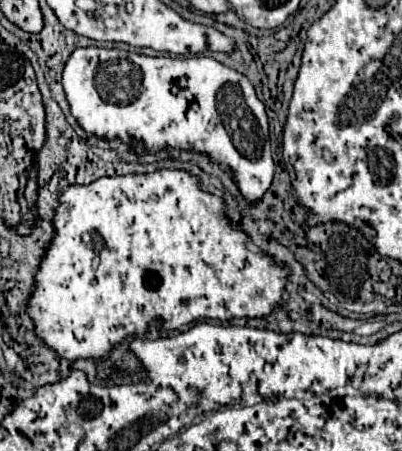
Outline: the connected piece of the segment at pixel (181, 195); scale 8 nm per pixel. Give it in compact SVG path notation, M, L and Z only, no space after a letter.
M162 169L148 175L126 175L126 177L102 177L90 185L70 185L60 195L62 205L58 207L54 225L56 225L56 237L46 251L40 271L36 275L36 291L30 297L30 317L36 325L36 333L40 339L46 341L48 347L52 347L60 357L66 357L70 361L78 357L96 357L104 359L110 353L110 347L124 341L128 335L144 333L144 325L148 325L152 319L162 317L164 329L178 329L182 325L188 325L196 319L232 319L232 317L266 317L272 313L274 307L282 303L284 295L284 281L288 275L288 269L280 269L272 257L262 253L250 253L246 247L246 233L234 231L228 225L224 225L224 211L222 201L218 201L214 195L202 191L198 187L196 177L188 175L186 171L170 171Z

